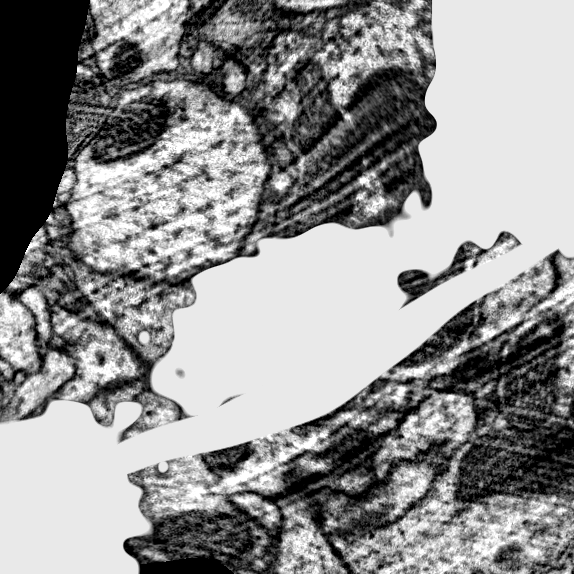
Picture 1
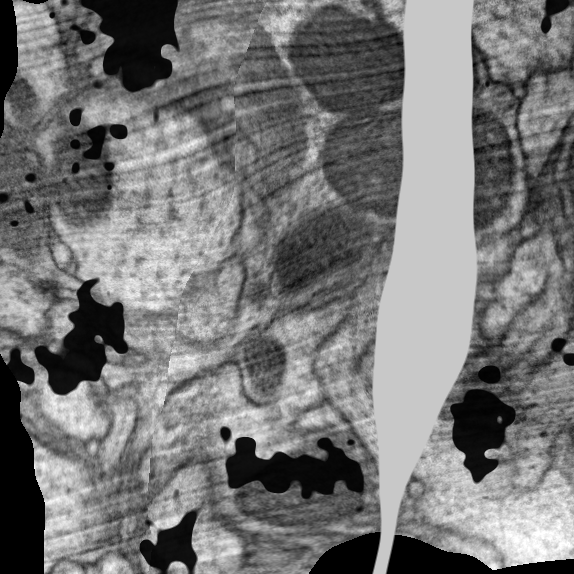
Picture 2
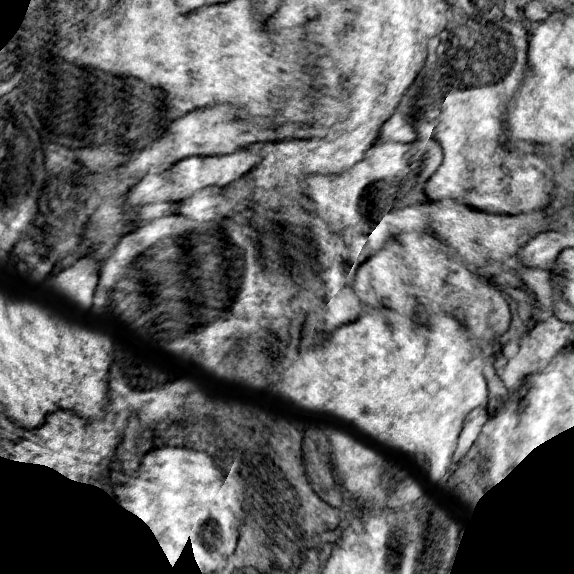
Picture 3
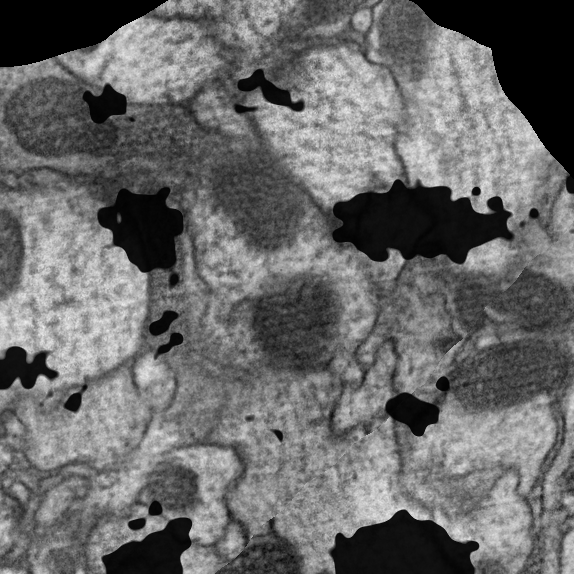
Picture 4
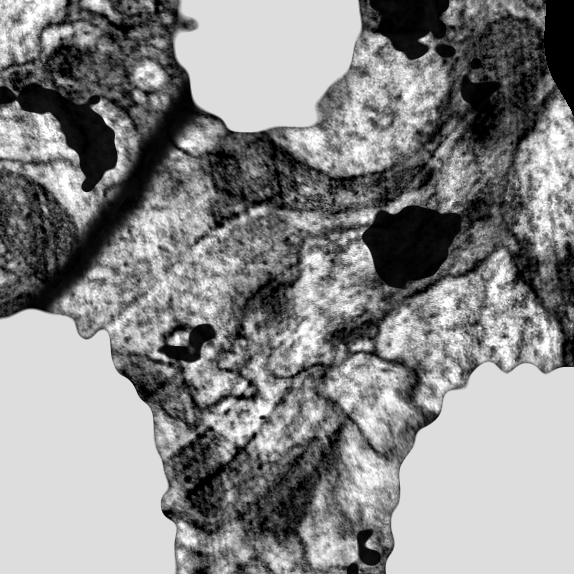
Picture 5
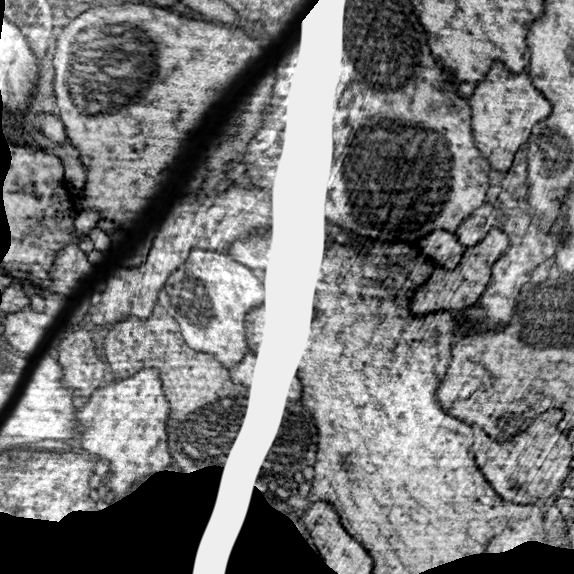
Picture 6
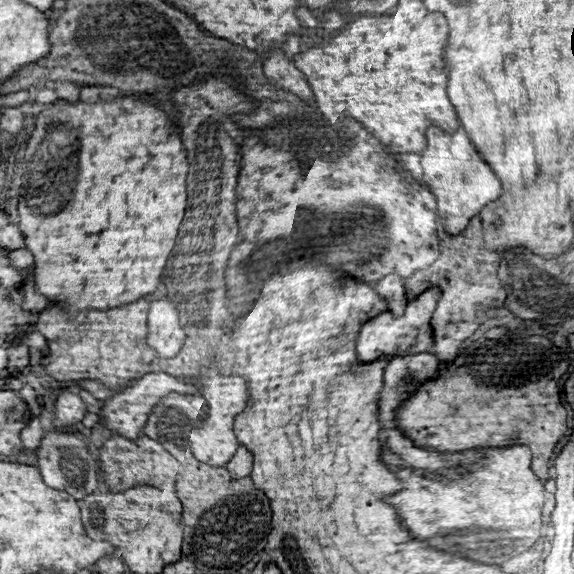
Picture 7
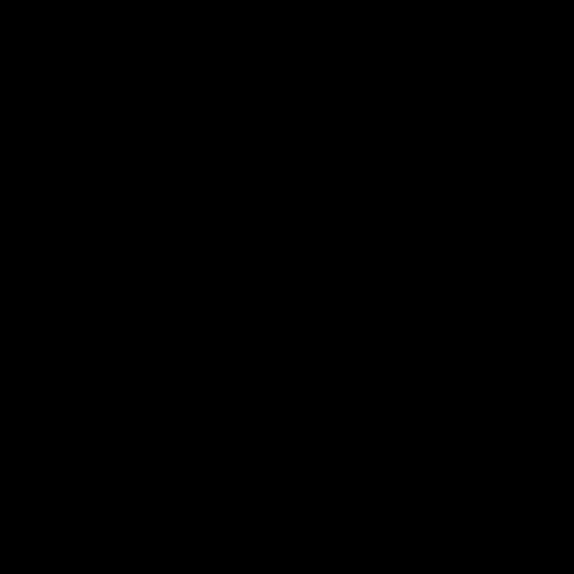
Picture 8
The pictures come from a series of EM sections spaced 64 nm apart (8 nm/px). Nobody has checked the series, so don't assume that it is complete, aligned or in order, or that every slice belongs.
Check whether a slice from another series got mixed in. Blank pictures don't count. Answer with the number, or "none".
none

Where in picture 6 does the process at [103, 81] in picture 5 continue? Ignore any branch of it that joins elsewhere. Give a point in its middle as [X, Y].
[84, 371]

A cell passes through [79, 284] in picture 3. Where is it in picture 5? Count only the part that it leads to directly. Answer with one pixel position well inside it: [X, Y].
[374, 395]

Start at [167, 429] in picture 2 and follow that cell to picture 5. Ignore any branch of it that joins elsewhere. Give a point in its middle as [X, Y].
[48, 216]

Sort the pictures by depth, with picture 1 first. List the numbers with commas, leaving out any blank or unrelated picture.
1, 2, 3, 6, 4, 7, 5

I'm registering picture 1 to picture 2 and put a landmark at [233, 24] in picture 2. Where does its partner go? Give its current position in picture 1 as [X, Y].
[309, 40]

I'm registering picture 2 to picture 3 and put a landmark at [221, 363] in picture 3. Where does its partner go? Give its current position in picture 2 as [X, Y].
[290, 128]

